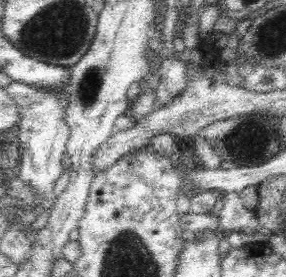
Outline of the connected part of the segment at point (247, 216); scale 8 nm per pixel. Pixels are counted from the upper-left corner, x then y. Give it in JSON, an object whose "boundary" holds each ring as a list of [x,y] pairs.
{"boundary":[[[224,192],[222,194],[222,208],[219,212],[219,229],[229,233],[240,232],[242,228],[252,228],[264,235],[269,233],[260,225],[255,218],[254,212],[248,211],[245,207],[239,192]]]}

